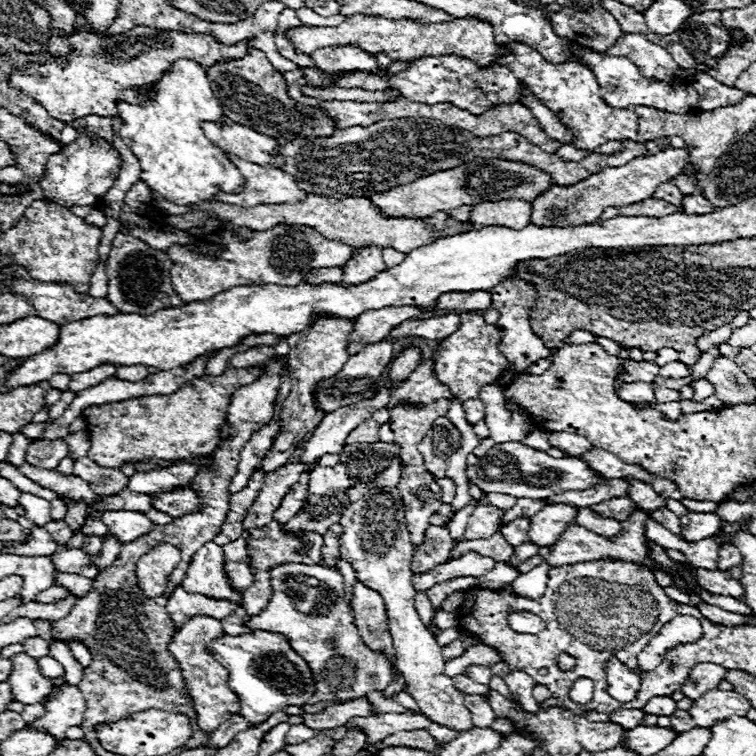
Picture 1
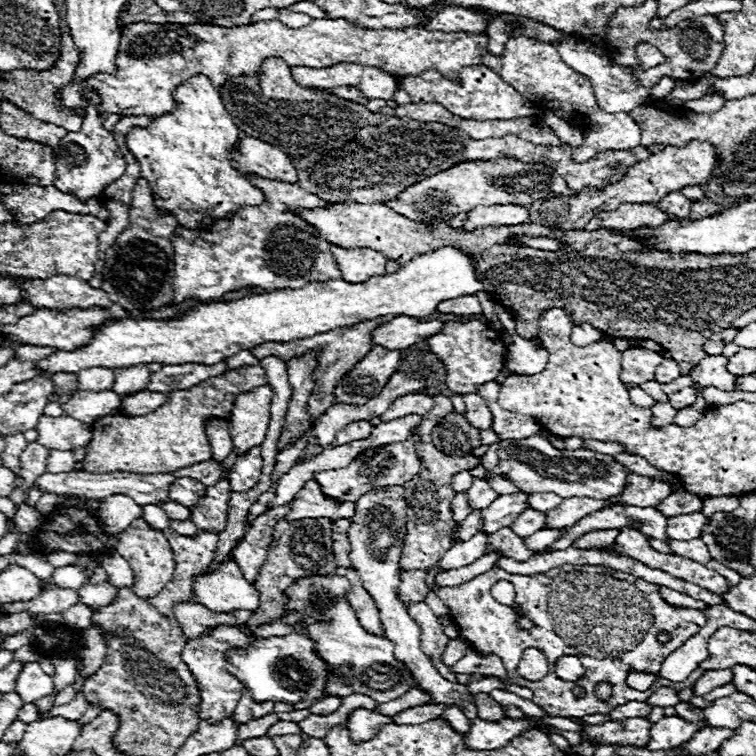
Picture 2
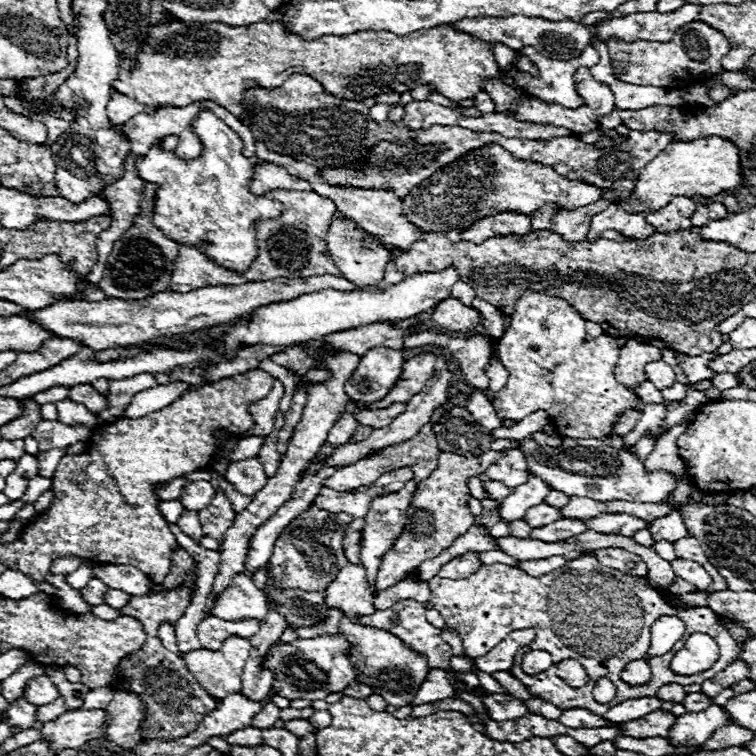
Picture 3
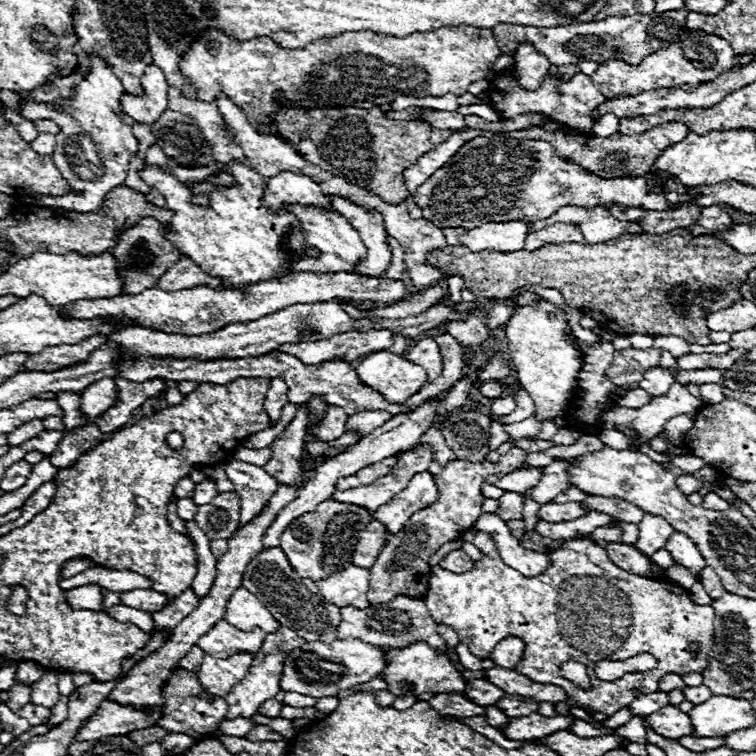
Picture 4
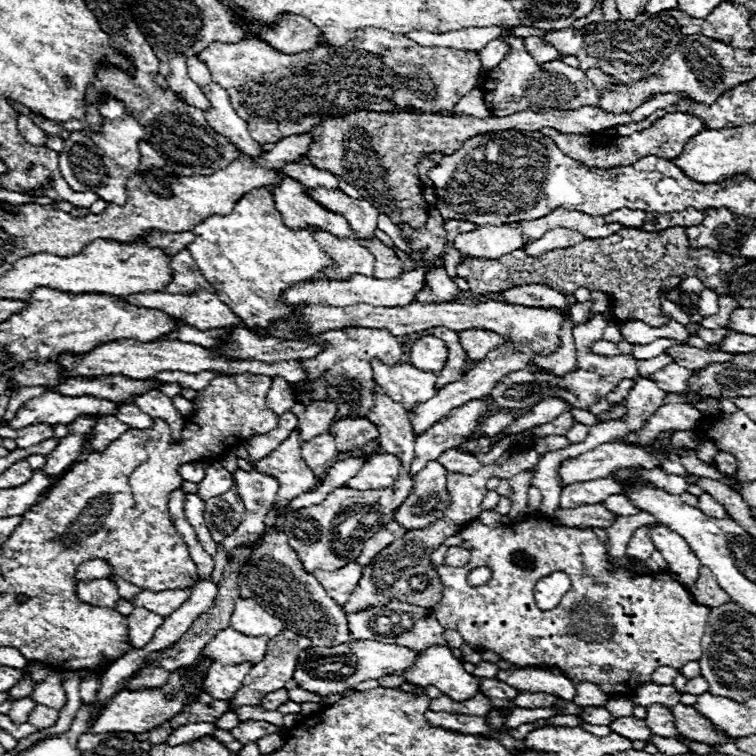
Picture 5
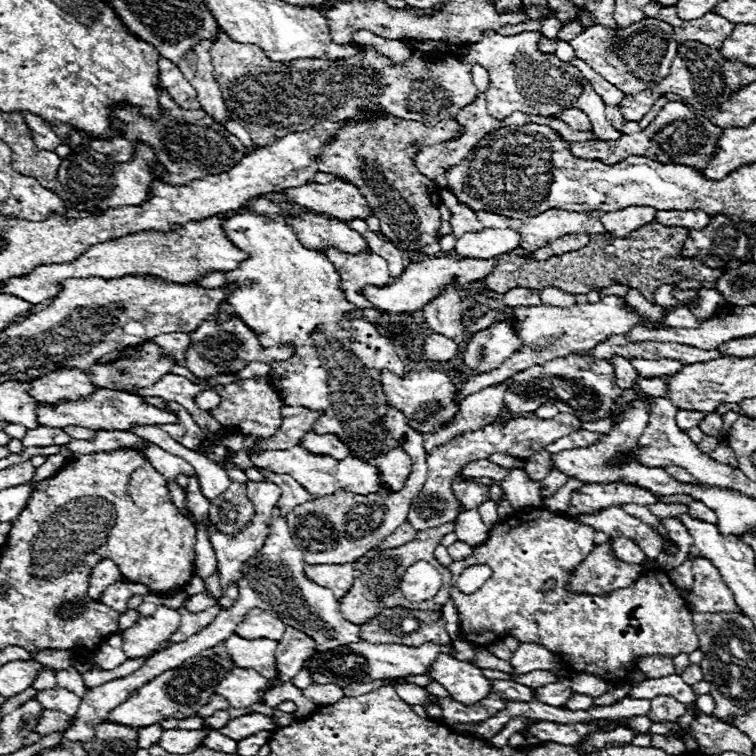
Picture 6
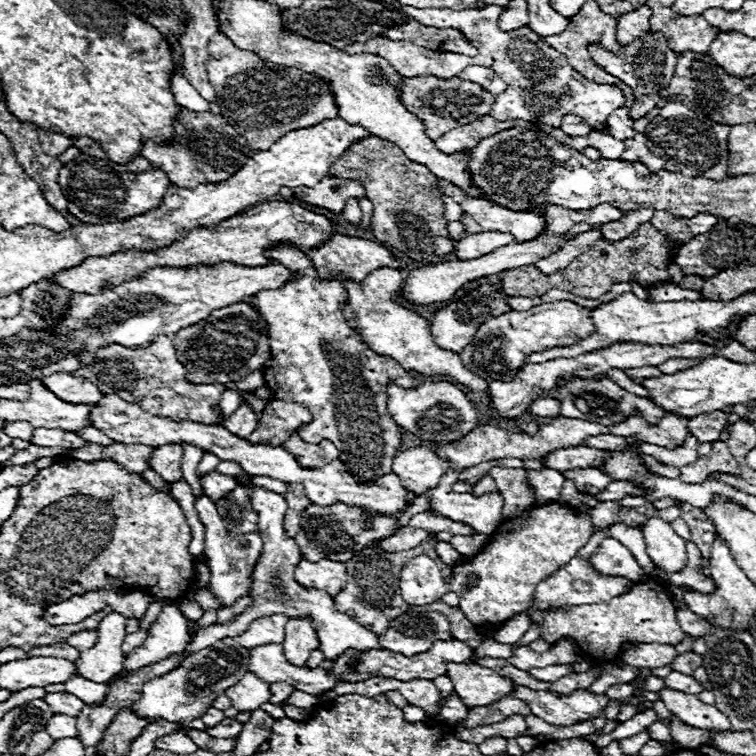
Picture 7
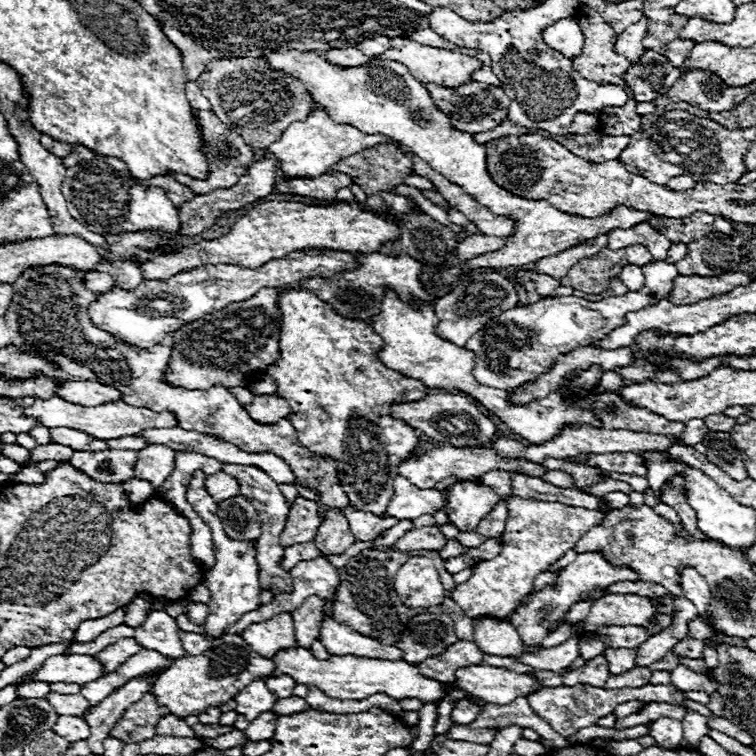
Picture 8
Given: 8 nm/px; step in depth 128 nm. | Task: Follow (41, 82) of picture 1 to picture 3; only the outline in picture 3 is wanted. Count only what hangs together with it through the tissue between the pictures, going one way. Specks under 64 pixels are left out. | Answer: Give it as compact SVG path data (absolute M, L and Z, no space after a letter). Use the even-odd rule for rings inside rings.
M172 22L168 26L150 26L142 54L138 56L138 68L130 70L130 64L120 60L120 82L114 90L134 98L146 106L188 106L200 100L212 100L224 106L234 116L240 114L244 104L244 90L248 88L274 88L282 84L290 74L308 74L318 80L324 92L362 102L364 98L382 92L410 92L416 86L428 84L450 100L474 98L482 84L490 78L500 76L500 68L494 62L494 54L488 42L474 38L472 34L458 32L450 24L442 24L430 30L418 30L408 36L396 36L392 32L356 32L348 36L320 36L316 40L300 40L288 36L278 22L260 22L248 28L220 26L220 24L198 24L198 22Z

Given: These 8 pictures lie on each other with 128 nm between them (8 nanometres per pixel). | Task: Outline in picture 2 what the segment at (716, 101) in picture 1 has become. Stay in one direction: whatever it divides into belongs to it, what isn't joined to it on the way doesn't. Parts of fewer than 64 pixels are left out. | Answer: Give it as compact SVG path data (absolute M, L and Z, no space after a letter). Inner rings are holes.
M706 94L704 98L700 100L692 100L692 102L686 102L684 106L692 112L716 112L724 106L724 98L722 96L712 96L712 94Z

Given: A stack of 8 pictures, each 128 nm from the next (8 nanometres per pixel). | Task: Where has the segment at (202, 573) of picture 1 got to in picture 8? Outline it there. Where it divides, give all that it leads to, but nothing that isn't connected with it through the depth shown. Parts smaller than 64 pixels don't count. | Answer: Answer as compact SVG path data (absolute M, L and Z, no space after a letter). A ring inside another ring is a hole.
M288 612L276 614L266 622L250 624L240 636L250 646L256 646L256 650L260 650L264 658L274 658L278 650L300 648L294 636L294 620L292 620L292 614Z

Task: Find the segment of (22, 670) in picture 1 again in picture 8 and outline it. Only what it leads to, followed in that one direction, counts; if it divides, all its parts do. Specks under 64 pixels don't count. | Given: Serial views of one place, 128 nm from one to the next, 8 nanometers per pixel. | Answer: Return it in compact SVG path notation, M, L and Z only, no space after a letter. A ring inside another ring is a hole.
M50 692L46 696L48 702L52 702L54 710L60 716L76 716L76 714L84 714L84 710L90 708L88 700L80 694L58 694L58 692Z

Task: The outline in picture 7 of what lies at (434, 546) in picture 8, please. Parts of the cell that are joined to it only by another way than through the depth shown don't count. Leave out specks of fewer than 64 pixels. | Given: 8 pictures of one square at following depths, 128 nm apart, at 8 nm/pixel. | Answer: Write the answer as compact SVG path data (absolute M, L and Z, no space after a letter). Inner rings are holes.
M402 528L398 530L392 538L386 538L380 542L380 548L382 550L388 550L388 552L402 552L402 550L408 550L408 548L416 548L420 546L424 540L430 538L430 532L428 530L420 530L420 528Z

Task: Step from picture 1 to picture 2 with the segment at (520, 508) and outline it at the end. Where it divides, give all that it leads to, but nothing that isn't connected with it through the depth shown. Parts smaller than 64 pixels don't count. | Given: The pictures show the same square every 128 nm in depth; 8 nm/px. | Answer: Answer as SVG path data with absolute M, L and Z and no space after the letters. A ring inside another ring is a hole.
M532 494L530 498L530 508L534 510L552 510L562 502L562 498L558 494Z

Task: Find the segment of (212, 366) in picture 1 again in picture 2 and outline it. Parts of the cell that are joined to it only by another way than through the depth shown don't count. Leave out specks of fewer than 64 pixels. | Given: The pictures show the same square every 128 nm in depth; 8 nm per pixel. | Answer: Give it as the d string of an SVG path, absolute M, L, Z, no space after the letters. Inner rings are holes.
M366 320L366 322L360 322L356 324L354 328L340 328L340 330L332 330L332 332L324 332L320 336L312 336L312 338L304 338L300 342L266 342L264 346L256 346L256 350L252 350L252 354L256 358L264 358L264 356L276 356L284 362L288 362L290 358L294 356L304 356L308 352L314 352L318 354L318 364L312 372L312 378L314 378L314 392L312 392L312 398L308 402L308 412L310 412L310 422L312 422L312 428L316 424L316 420L330 408L336 404L336 398L334 398L334 388L338 384L338 380L348 374L348 370L352 370L356 366L356 362L360 362L364 358L364 354L368 354L368 350L372 348L372 342L370 342L370 332L382 322L380 320Z

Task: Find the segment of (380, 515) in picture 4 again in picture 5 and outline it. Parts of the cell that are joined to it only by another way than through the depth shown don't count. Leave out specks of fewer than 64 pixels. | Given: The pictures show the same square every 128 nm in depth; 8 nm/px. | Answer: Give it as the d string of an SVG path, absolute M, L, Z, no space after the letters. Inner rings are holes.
M438 460L430 462L422 472L414 476L416 490L408 496L408 502L396 510L396 522L400 526L412 528L426 528L434 524L450 506L450 496L446 492L446 468L438 464Z

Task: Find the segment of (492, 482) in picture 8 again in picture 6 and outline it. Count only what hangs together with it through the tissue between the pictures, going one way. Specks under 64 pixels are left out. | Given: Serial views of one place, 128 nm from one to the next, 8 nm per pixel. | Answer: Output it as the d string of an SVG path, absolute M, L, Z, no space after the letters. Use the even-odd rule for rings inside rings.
M458 478L452 484L452 490L460 498L460 502L464 504L466 510L468 508L478 508L482 502L486 502L490 498L490 486L476 484L476 482L470 482L466 478Z

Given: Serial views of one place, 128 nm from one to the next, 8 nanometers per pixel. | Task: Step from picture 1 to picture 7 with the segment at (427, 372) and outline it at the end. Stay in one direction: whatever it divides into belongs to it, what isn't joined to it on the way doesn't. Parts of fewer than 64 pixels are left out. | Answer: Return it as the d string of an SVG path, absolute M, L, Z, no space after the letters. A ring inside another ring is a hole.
M296 432L290 434L290 438L286 442L282 442L282 448L292 452L296 462L302 468L310 468L310 470L314 470L318 466L326 466L338 458L338 450L336 450L336 446L332 446L332 442L308 444L308 442L302 442Z

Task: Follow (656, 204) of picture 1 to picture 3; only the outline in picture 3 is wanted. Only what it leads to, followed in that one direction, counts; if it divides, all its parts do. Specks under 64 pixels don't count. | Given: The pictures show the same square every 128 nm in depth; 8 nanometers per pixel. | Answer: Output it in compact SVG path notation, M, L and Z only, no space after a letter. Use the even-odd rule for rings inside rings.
M610 204L600 214L592 216L590 222L590 242L598 240L604 230L616 230L628 238L648 238L654 234L654 226L650 226L644 214L628 214L622 208Z

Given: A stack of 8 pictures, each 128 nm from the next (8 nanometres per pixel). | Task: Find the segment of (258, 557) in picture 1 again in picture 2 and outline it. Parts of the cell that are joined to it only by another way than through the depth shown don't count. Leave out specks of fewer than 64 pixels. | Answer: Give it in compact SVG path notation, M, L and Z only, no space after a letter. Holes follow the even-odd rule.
M304 518L294 522L278 522L276 534L272 538L272 546L268 548L268 558L264 566L258 572L258 578L254 582L256 590L260 590L260 610L252 614L248 620L248 626L258 628L262 624L272 624L280 618L284 618L284 606L288 602L284 590L308 576L324 576L334 574L336 562L332 552L332 526L334 520L330 518Z

